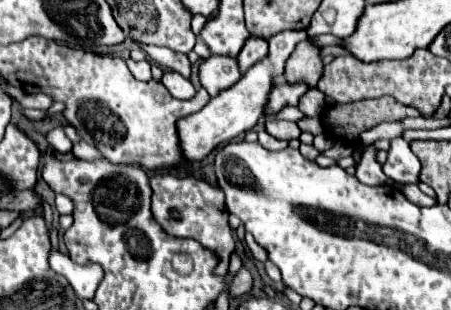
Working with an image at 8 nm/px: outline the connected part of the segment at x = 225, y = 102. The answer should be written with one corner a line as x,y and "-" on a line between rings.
304,29
302,31
282,31
282,33
274,35
272,39
268,39
268,43
270,43
268,55
262,61
258,61
252,69
248,69
238,83
234,83
230,89
220,91
198,113
192,113
178,121
182,153
188,161
204,159
216,145
228,143
228,141
236,139
238,135
250,131
256,125
256,121
264,115
264,107
268,103
268,95
270,95
274,83
284,75
284,65
286,65
290,53
306,37
308,35

